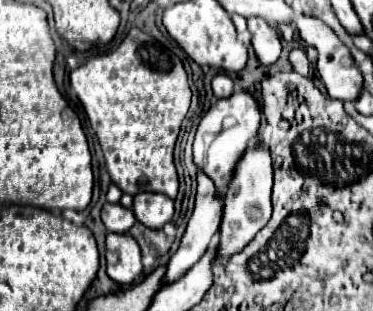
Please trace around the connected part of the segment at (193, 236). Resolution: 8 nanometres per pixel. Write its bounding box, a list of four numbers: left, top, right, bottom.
[163,171,221,285]

